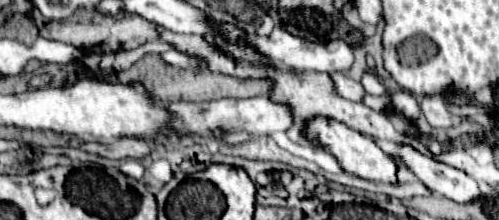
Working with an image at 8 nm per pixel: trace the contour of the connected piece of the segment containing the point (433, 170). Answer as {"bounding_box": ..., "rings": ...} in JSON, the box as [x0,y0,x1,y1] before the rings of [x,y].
{"bounding_box":[399,145,483,203],"rings":[[[407,145],[399,147],[399,161],[409,171],[413,171],[425,183],[425,187],[439,195],[445,195],[447,199],[453,199],[457,203],[471,203],[483,197],[479,183],[471,175],[439,163],[433,157],[425,157]]]}

